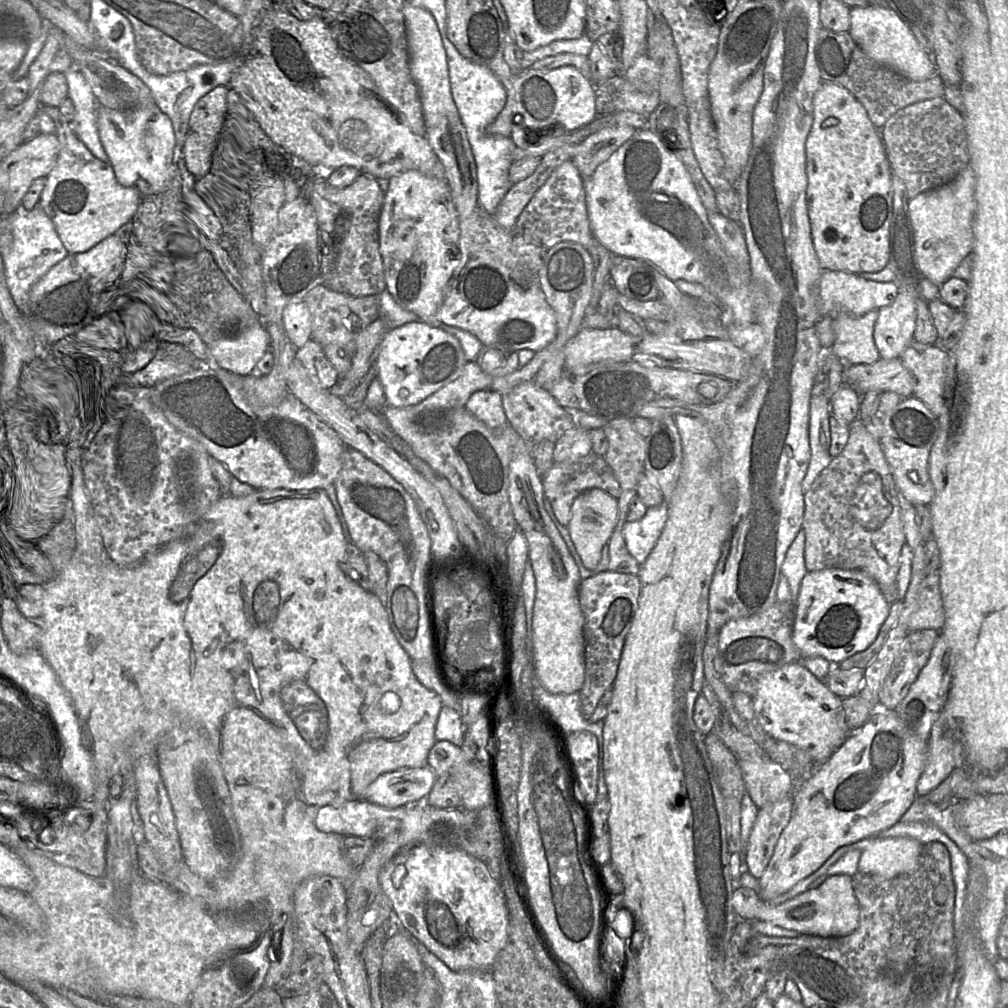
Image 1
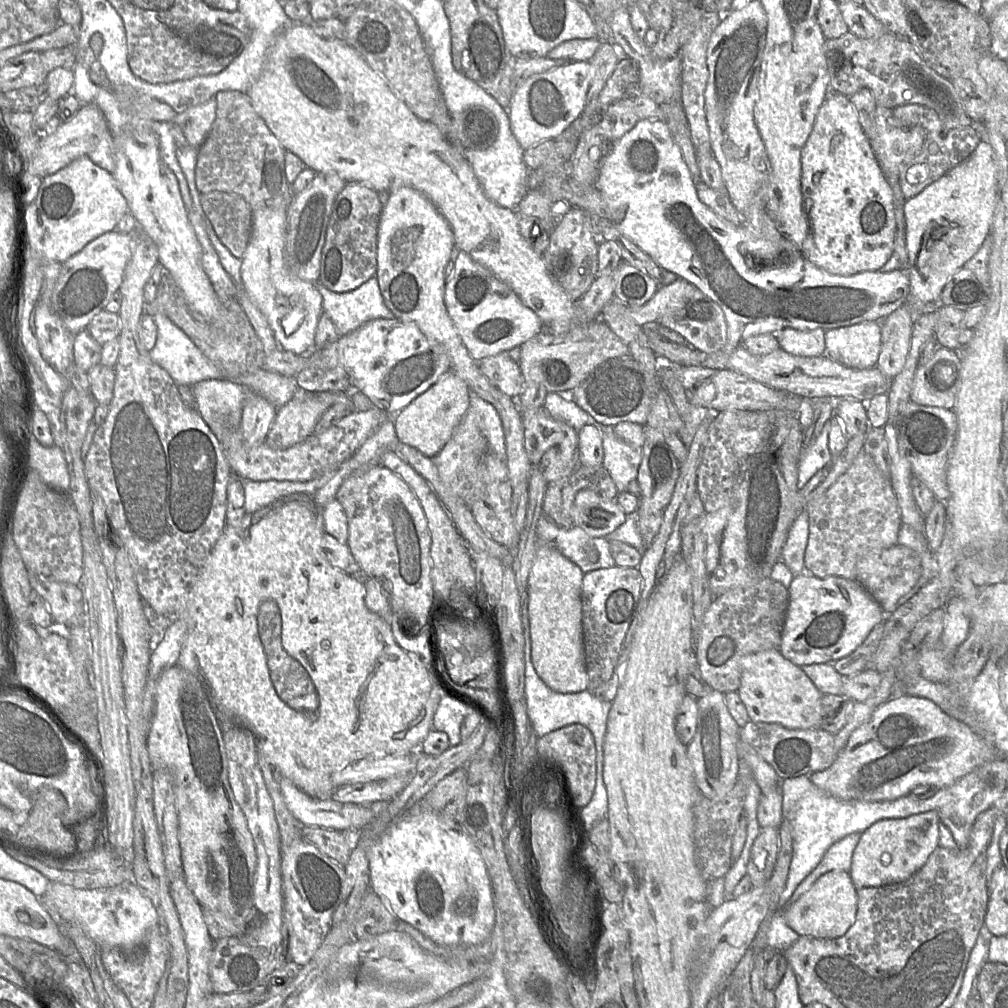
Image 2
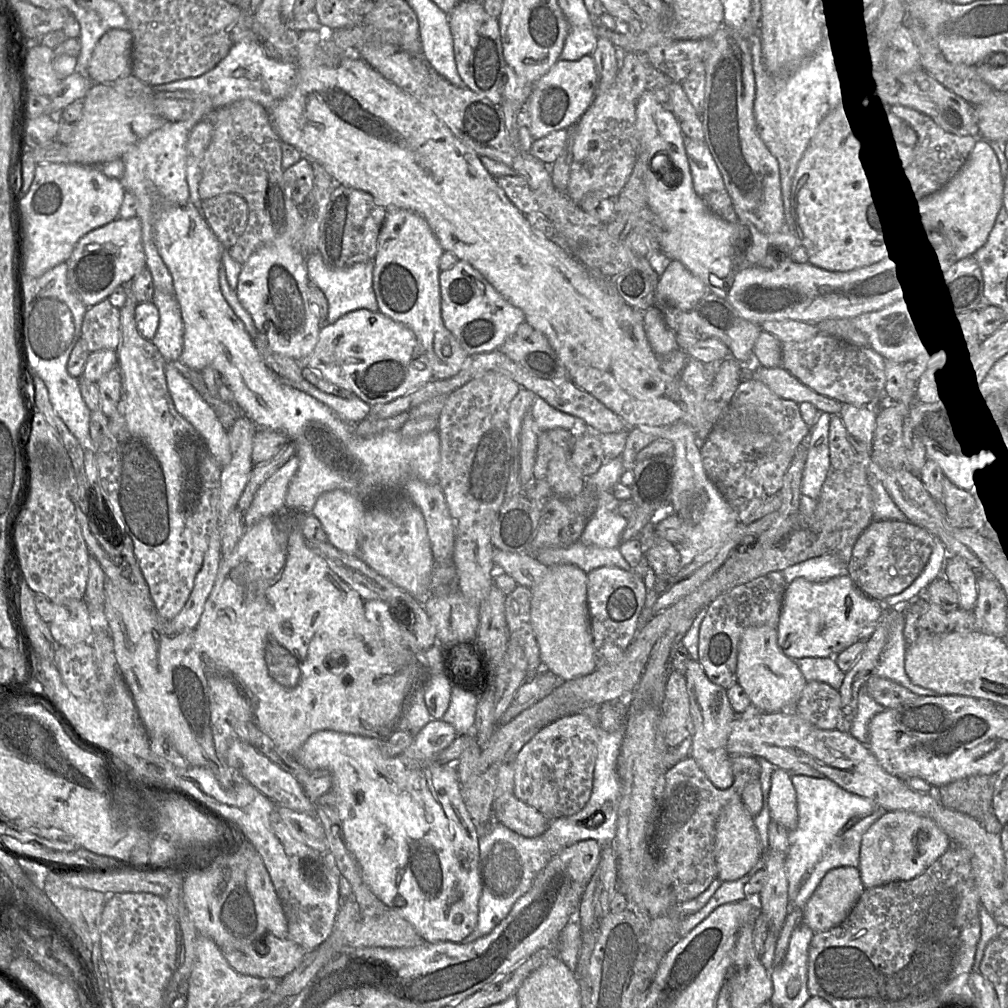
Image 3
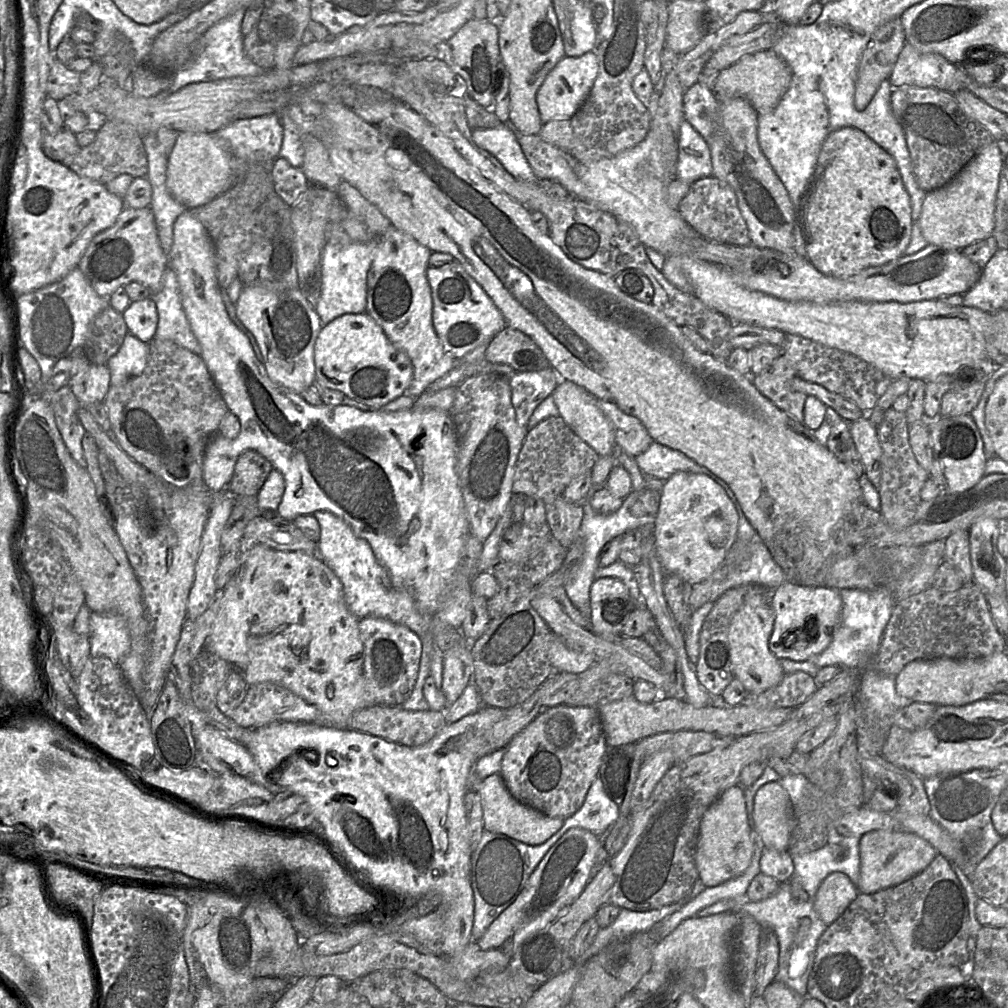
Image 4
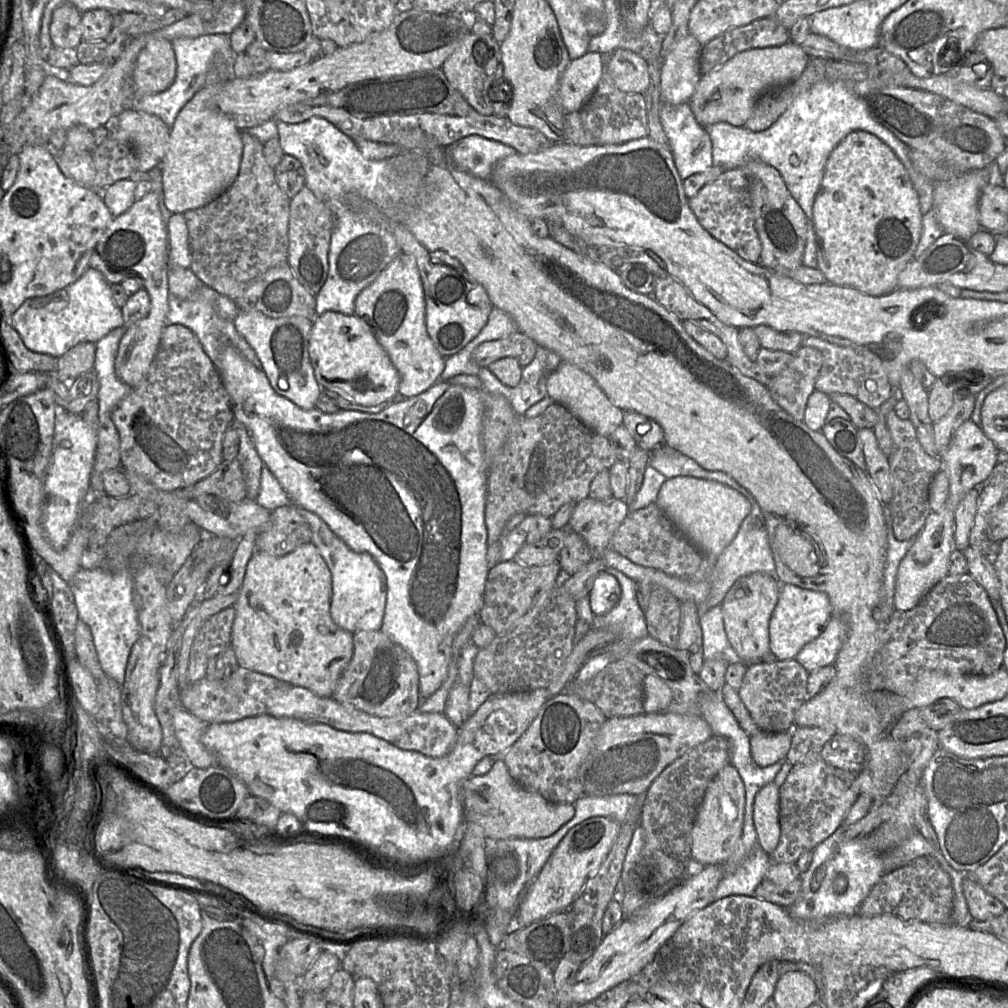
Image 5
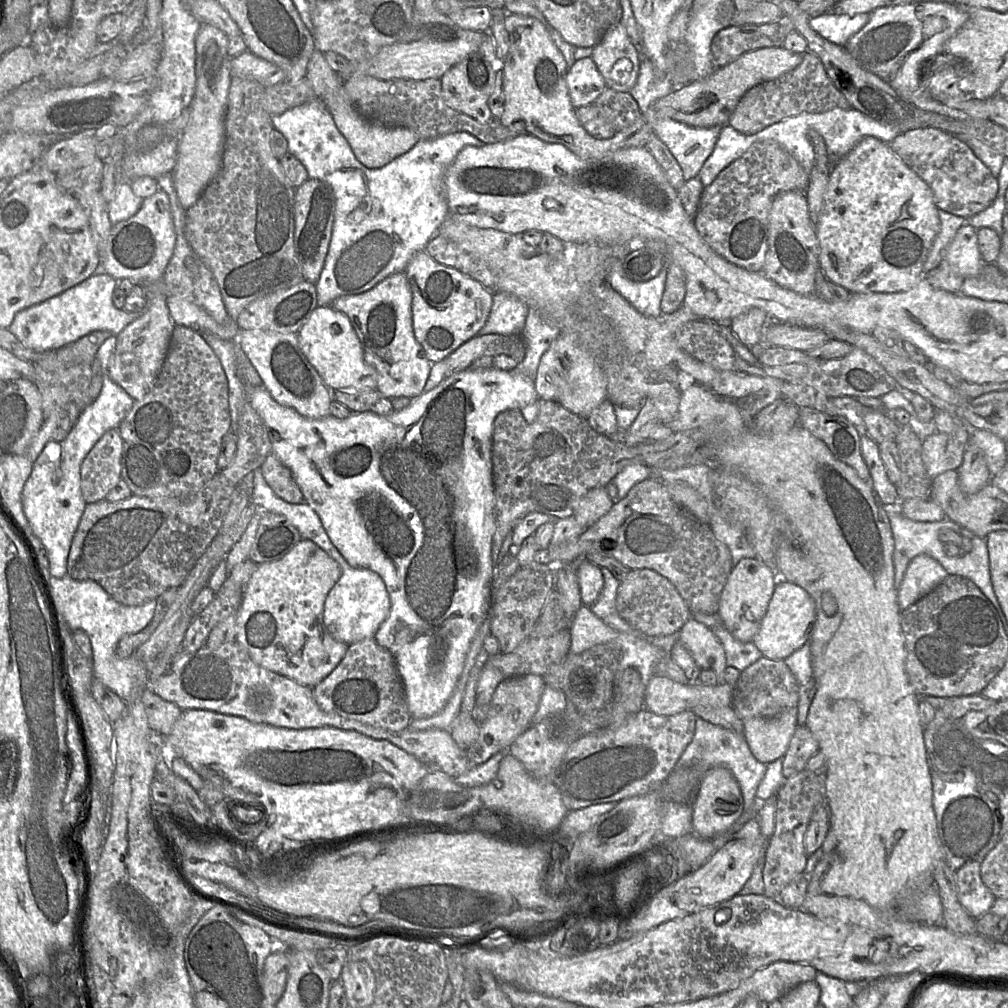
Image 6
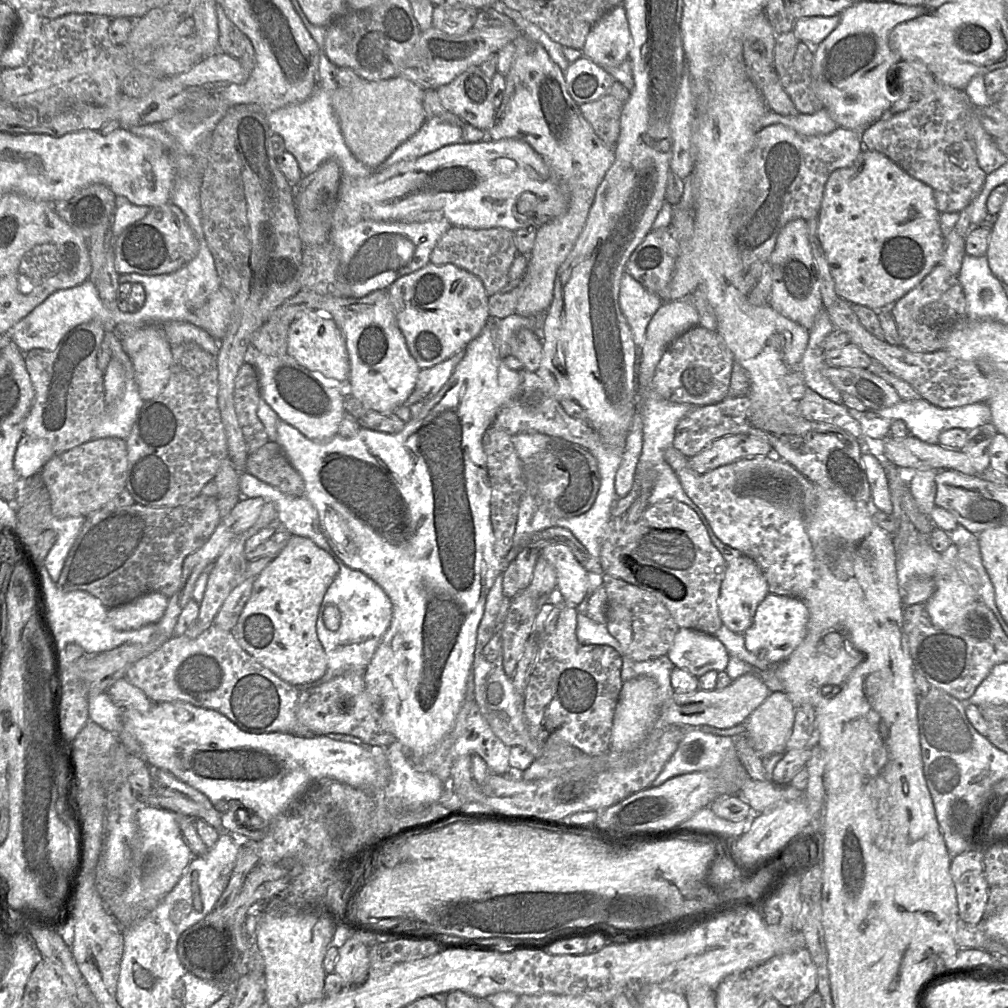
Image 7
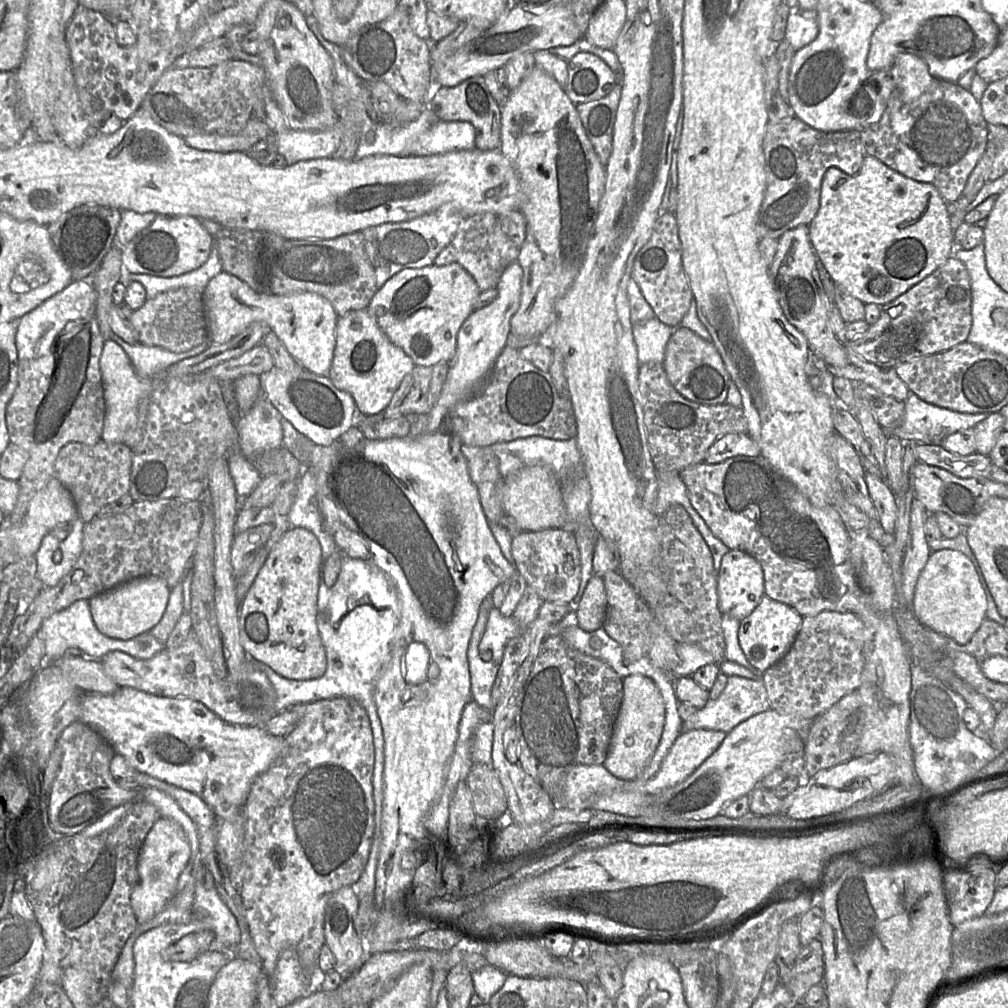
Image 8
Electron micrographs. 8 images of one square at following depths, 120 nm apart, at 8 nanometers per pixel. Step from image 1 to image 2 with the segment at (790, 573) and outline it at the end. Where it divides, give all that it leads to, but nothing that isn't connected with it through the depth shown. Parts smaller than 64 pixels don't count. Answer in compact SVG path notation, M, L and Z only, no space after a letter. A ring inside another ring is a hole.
M804 509L789 529L782 549L782 561L794 576L805 571L805 551L809 536L809 518Z

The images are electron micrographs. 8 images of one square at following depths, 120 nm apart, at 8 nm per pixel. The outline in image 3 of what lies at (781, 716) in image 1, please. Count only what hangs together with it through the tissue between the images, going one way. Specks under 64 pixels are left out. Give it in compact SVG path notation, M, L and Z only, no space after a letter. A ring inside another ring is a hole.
M750 627L742 634L738 645L737 684L739 684L752 706L761 712L792 712L807 683L795 661L785 656L777 643L774 627Z

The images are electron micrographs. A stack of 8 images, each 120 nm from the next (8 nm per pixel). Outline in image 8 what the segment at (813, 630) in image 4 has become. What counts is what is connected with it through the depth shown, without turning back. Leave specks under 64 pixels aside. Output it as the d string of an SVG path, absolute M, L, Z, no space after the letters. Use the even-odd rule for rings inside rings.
M763 595L753 612L740 621L739 645L749 664L762 675L781 660L791 648L803 621L803 617L790 606Z

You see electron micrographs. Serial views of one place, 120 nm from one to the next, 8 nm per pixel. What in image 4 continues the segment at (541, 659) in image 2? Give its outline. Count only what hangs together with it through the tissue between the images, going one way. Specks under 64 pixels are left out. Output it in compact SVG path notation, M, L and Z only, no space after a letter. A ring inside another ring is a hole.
M554 635L551 640L548 656L554 671L560 673L580 674L596 662L591 653L570 649L557 635Z

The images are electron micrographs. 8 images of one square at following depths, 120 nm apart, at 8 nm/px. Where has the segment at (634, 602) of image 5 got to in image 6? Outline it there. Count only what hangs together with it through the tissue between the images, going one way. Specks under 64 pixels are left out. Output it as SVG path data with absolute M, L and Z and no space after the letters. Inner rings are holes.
M606 568L601 569L604 578L604 587L598 599L589 606L591 612L603 621L607 626L627 634L638 634L624 619L622 619L616 608L616 596L619 580Z

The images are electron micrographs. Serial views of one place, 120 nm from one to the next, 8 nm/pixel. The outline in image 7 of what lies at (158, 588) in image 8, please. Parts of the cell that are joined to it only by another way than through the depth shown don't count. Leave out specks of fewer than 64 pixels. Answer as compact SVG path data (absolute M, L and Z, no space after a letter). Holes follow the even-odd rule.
M149 592L127 604L109 607L107 617L117 630L135 630L144 625L156 624L165 613L168 600L162 593Z

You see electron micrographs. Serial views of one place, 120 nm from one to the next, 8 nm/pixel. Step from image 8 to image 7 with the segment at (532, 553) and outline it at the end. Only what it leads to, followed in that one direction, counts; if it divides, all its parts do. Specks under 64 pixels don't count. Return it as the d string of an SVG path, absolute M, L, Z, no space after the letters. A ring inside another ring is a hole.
M562 543L543 544L539 555L545 558L557 574L556 590L561 601L576 607L590 596L589 572L573 555L571 549Z

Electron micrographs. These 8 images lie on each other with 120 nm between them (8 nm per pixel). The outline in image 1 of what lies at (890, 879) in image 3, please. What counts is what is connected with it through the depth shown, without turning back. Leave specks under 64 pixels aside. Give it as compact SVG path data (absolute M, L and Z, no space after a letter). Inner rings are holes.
M875 836L872 843L861 852L858 862L858 872L871 874L884 879L890 879L910 872L914 869L921 854L923 844L909 837Z

